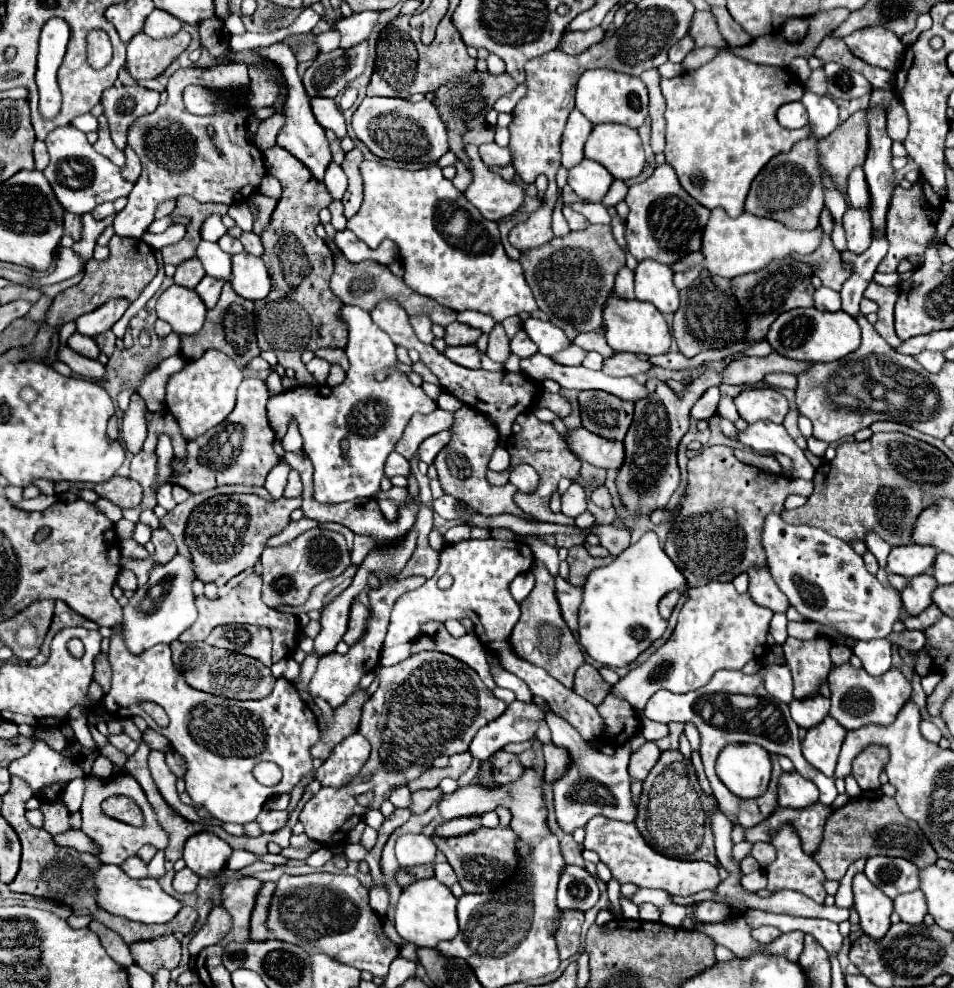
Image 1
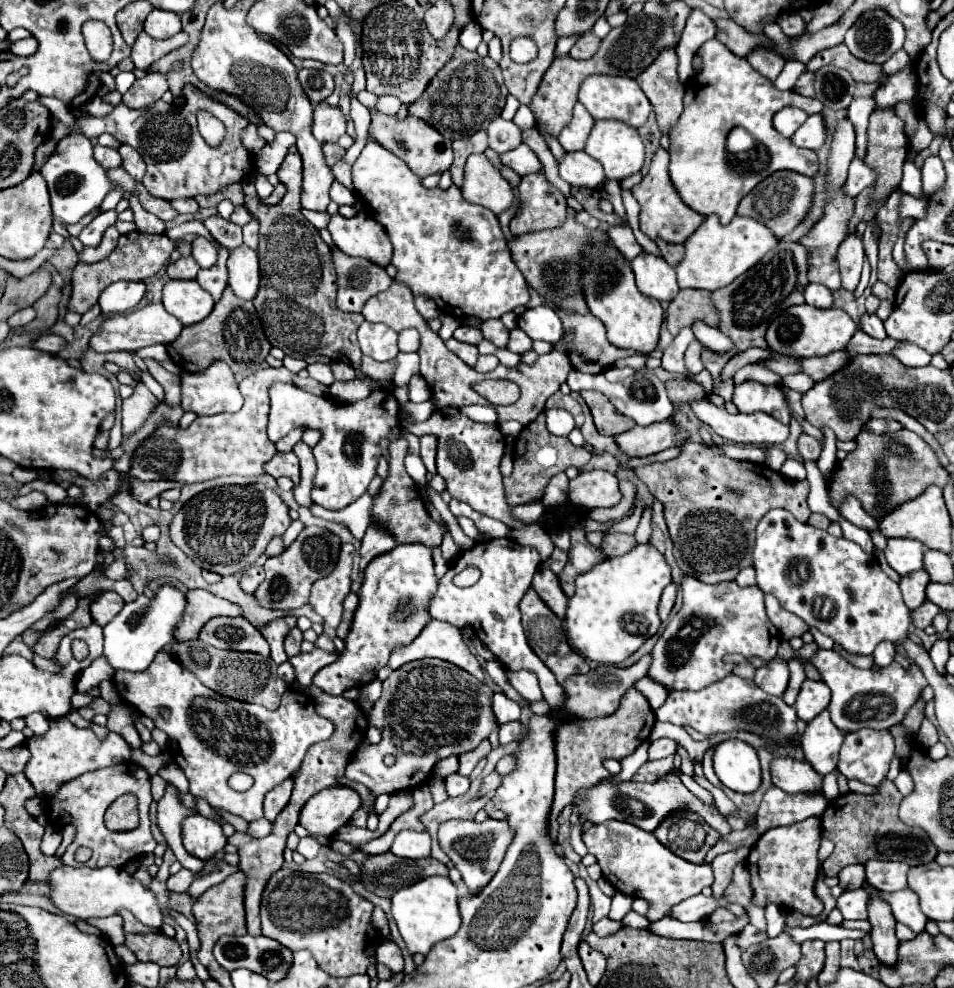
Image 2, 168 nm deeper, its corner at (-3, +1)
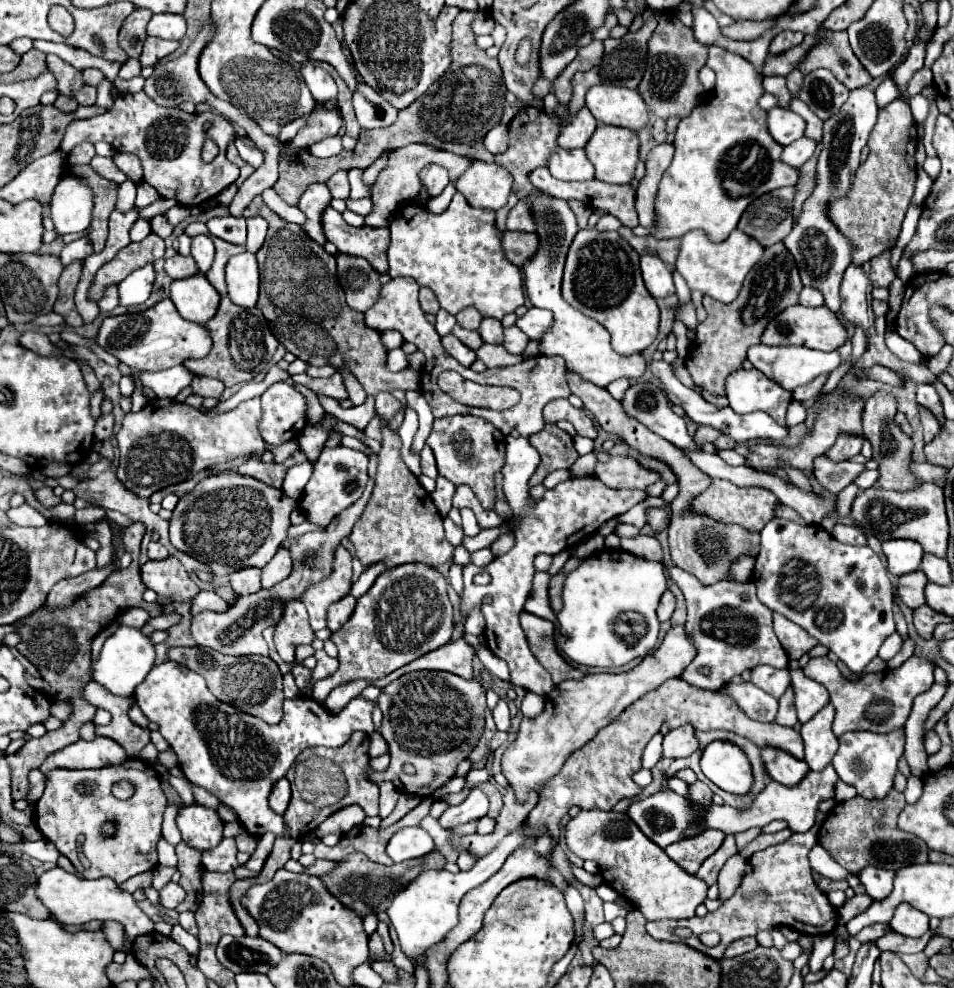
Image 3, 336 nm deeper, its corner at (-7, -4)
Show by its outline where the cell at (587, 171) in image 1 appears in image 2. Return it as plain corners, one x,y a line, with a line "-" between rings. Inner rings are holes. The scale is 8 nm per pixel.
583,150
579,152
565,152
559,160
559,176
567,180
571,186
577,188
599,188
605,182
603,168
597,160
593,160

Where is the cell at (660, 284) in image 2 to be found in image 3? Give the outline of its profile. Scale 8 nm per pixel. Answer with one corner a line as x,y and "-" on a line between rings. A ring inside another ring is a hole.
643,255
641,257
641,271
643,271
645,287
655,299
663,299
663,297
669,297
675,293
671,271
659,257

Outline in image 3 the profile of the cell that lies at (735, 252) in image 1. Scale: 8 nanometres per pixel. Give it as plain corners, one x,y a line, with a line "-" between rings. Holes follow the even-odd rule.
691,231
681,237
681,251
677,257
677,271
683,275
691,291
701,291
721,303
731,303
751,267
761,259
763,245
757,239
751,239
743,231
731,231
731,235
721,243
711,243
705,231

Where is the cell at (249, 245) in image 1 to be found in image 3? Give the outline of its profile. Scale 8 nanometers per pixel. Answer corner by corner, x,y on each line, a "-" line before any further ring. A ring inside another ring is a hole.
251,217
247,219
247,251
257,253
265,241
267,235
267,221
263,217

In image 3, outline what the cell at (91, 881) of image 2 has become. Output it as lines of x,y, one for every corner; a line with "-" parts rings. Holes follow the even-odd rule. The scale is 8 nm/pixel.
53,867
53,869
45,871
39,877
37,895
45,903
49,913
59,923
81,925
81,923
87,923
87,921
93,921
93,919
99,919
99,921
113,919
113,921
123,923
130,943
126,953
132,952
133,939
136,939
139,935
147,935
147,933
151,933
155,929
155,923
139,909
139,905
133,899
133,895
123,891
113,879
107,879
107,877
89,881
89,879
79,879
77,875
61,869
61,867

